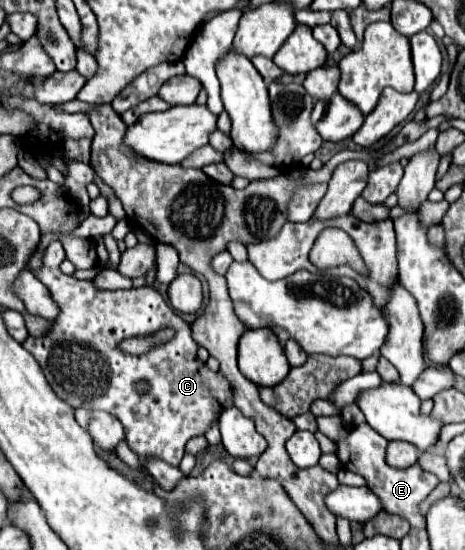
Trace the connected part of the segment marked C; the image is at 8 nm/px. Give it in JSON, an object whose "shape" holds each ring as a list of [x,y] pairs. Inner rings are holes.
{"shape":[[[61,245],[57,247],[59,249],[45,249],[41,269],[33,271],[33,275],[49,289],[53,301],[59,307],[59,315],[55,317],[57,327],[53,327],[49,333],[41,337],[29,335],[21,345],[37,359],[41,371],[45,373],[57,397],[61,397],[73,409],[85,407],[85,409],[107,411],[119,421],[123,417],[137,417],[137,419],[147,421],[151,427],[159,429],[161,431],[161,457],[159,459],[177,467],[179,461],[183,459],[185,443],[191,437],[205,435],[207,429],[217,421],[217,417],[225,409],[233,407],[233,387],[229,387],[231,383],[221,371],[211,371],[205,361],[197,359],[197,349],[191,337],[191,327],[169,307],[169,303],[159,295],[157,289],[145,287],[145,285],[139,289],[133,287],[133,289],[119,289],[119,291],[97,289],[93,281],[81,281],[81,279],[61,273],[59,265],[65,259],[65,251]],[[163,327],[171,327],[175,335],[171,337],[171,341],[155,345],[149,353],[127,355],[119,349],[121,341],[137,337],[137,335],[155,335]],[[139,381],[149,383],[147,397],[137,395],[135,385]]]}

